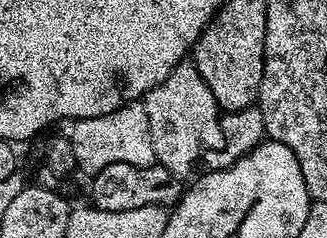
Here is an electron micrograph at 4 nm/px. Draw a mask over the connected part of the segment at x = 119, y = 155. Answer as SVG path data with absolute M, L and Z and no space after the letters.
M142 104L123 105L109 115L97 115L89 119L77 119L69 130L76 168L87 177L101 172L109 163L156 164L153 151L153 135L149 135L149 119Z

